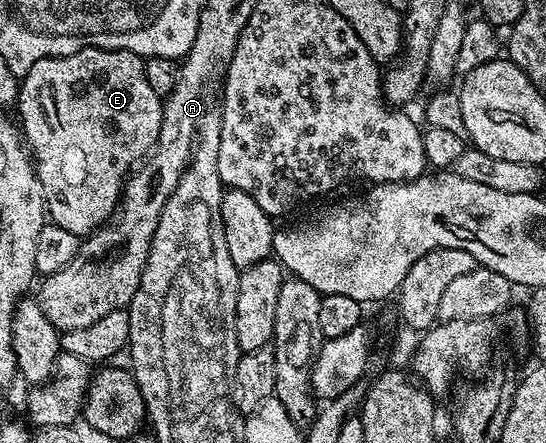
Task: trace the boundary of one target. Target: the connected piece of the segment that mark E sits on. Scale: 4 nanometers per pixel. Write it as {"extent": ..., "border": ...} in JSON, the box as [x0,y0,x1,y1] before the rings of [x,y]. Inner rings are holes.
{"extent":[20,48,164,239],"border":[[[88,48],[72,55],[40,59],[40,63],[36,63],[21,78],[20,106],[26,116],[30,141],[34,144],[32,153],[40,166],[40,177],[45,188],[58,196],[55,201],[49,202],[49,216],[64,231],[79,239],[102,228],[113,217],[124,178],[158,142],[164,101],[148,84],[144,75],[145,66],[143,58],[126,49]]]}

